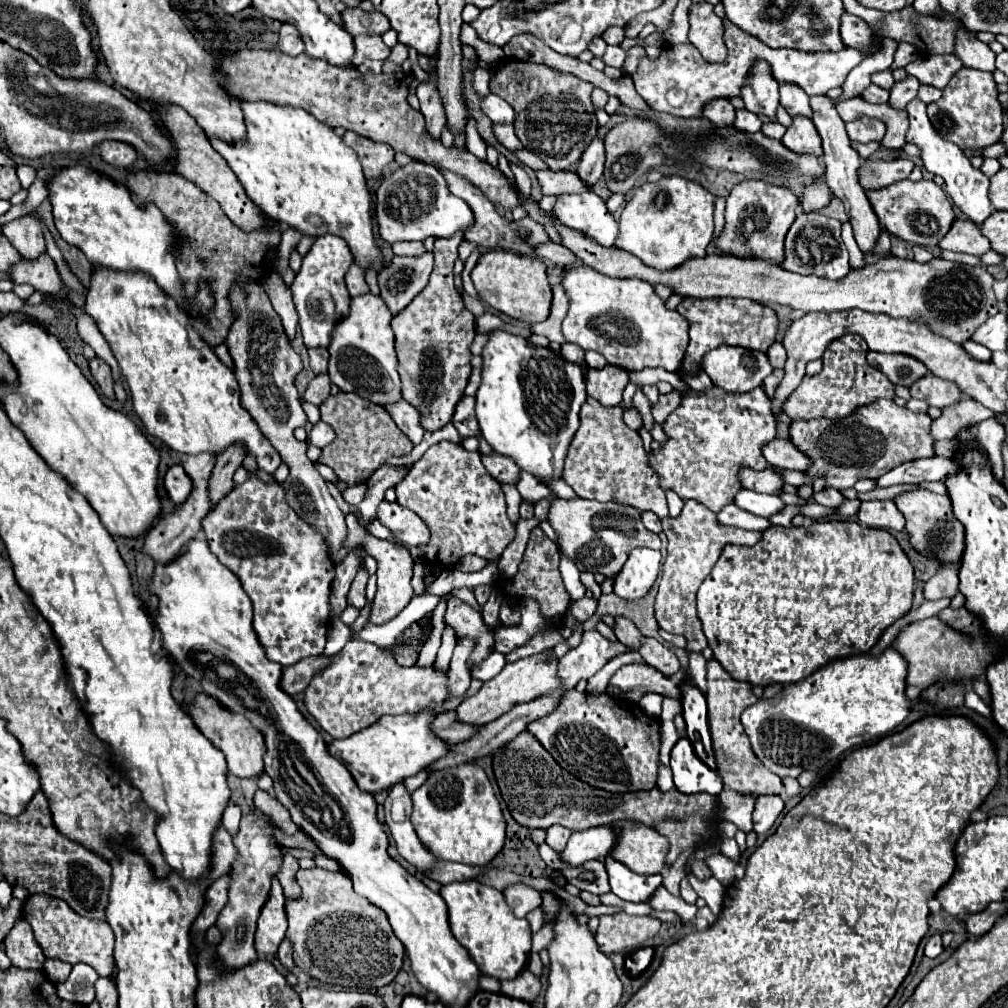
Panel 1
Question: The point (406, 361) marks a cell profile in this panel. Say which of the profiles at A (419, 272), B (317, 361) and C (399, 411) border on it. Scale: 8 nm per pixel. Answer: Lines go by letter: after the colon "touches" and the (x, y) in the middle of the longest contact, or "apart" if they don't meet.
A: touches (423, 288)
B: apart
C: touches (417, 411)

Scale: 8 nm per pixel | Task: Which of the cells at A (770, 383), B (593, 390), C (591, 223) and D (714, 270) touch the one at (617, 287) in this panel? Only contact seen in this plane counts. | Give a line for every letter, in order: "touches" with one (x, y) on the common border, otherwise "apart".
A: apart
B: touches (618, 367)
C: apart
D: touches (616, 277)

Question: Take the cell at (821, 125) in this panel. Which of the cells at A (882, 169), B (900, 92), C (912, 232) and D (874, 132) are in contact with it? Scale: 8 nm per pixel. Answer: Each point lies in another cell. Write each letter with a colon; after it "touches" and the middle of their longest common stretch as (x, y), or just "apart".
A: touches (857, 176)
B: apart
C: touches (873, 208)
D: touches (847, 132)

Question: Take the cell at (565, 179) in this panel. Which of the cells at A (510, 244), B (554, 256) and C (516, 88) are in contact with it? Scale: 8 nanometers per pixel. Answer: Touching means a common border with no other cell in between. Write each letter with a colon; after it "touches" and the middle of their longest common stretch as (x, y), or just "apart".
A: apart
B: apart
C: touches (554, 170)

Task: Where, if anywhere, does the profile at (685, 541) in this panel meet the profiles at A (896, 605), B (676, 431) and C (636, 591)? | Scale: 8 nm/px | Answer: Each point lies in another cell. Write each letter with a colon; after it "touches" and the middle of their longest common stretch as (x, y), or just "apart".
A: touches (708, 575)
B: touches (700, 503)
C: touches (661, 566)

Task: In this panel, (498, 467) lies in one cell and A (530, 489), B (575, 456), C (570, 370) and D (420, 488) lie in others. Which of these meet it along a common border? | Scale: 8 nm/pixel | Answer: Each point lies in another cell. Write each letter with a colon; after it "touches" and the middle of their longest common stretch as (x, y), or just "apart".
A: touches (517, 476)
B: apart
C: touches (509, 457)
D: touches (487, 470)

